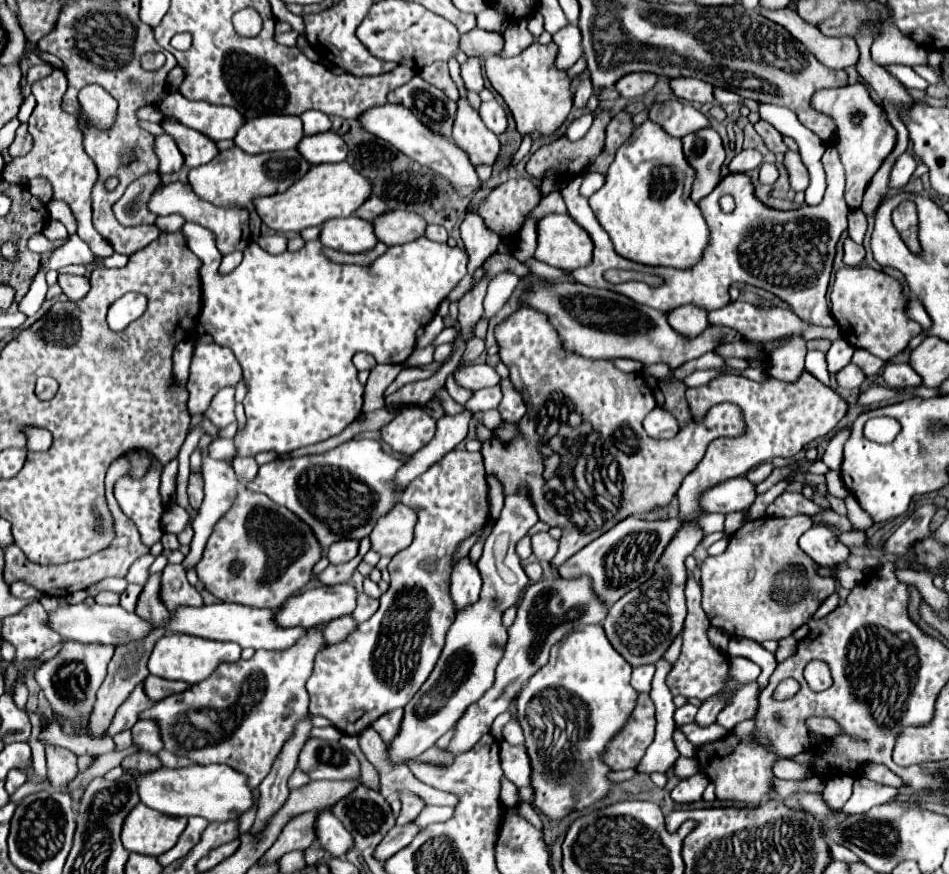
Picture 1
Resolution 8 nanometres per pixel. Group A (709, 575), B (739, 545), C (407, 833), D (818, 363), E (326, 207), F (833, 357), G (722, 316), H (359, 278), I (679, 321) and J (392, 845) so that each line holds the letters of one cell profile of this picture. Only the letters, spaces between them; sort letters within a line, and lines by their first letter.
A B
C J
D
E
F
G
H
I

